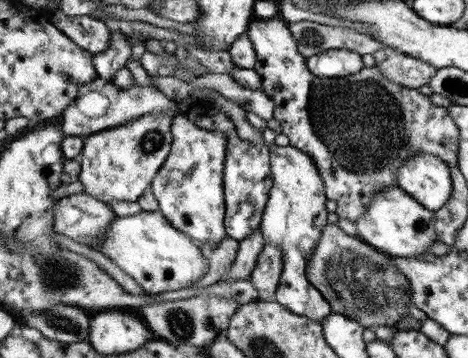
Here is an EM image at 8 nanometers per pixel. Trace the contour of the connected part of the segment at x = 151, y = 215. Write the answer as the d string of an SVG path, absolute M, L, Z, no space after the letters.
M141 211L132 216L115 217L109 231L101 237L98 250L127 273L146 294L159 294L190 287L208 271L208 259L184 232L174 228L161 211Z

